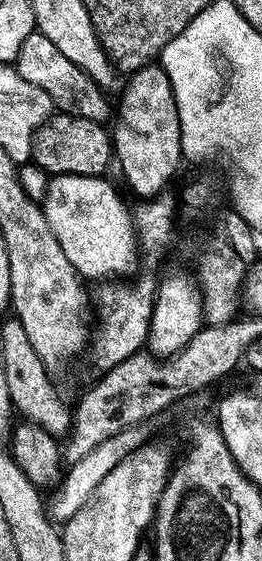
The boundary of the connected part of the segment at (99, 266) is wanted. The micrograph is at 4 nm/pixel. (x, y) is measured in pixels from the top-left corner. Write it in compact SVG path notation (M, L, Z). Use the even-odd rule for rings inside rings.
M80 175L55 177L44 203L46 219L64 248L64 256L83 279L122 280L134 270L140 259L138 231L131 207L126 207L118 190L105 177L84 178Z

